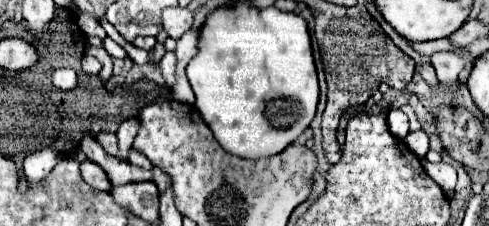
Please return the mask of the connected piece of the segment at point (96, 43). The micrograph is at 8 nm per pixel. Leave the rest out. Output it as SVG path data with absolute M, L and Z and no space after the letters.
M88 38L88 48L86 48L86 54L92 54L100 60L102 64L102 70L100 70L100 78L102 80L108 80L112 76L112 58L110 54L104 50L104 44L100 38Z

